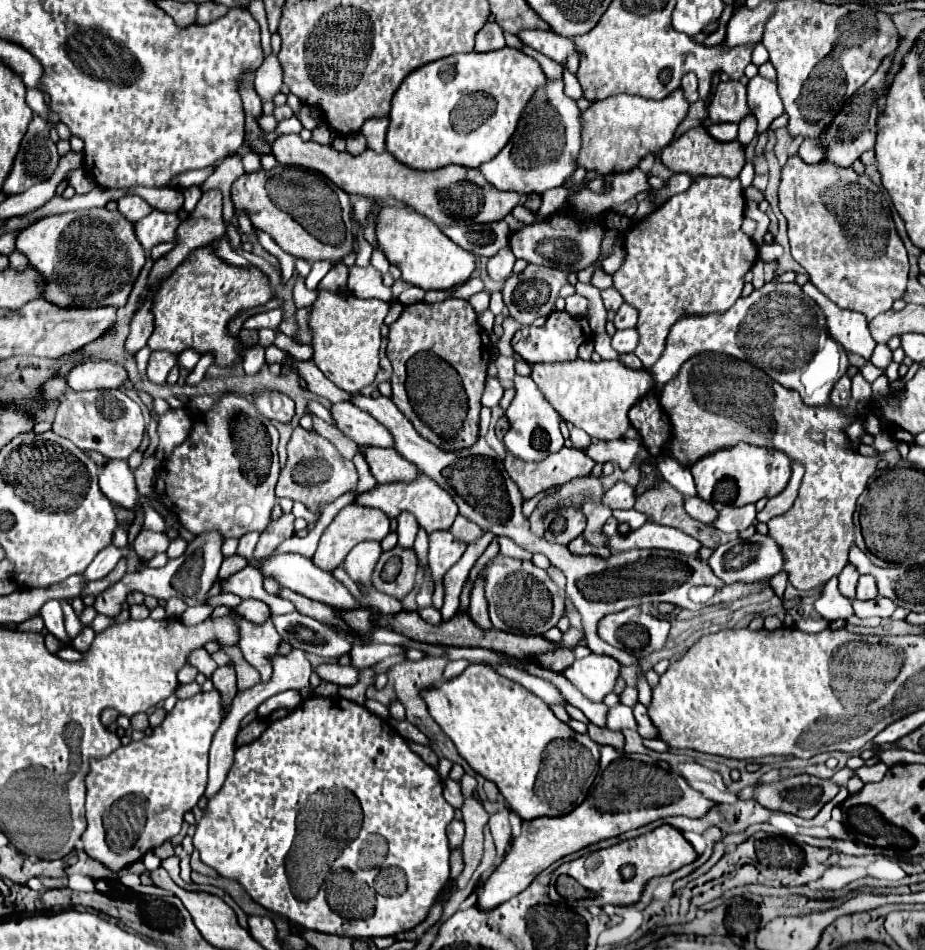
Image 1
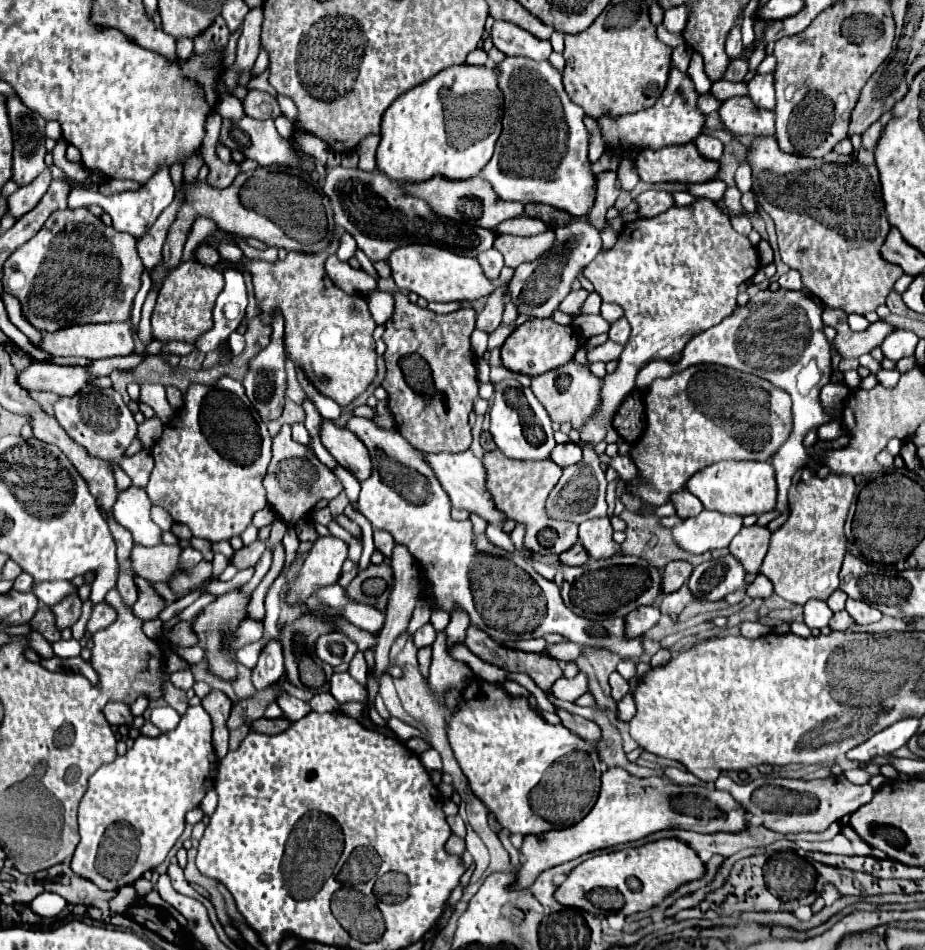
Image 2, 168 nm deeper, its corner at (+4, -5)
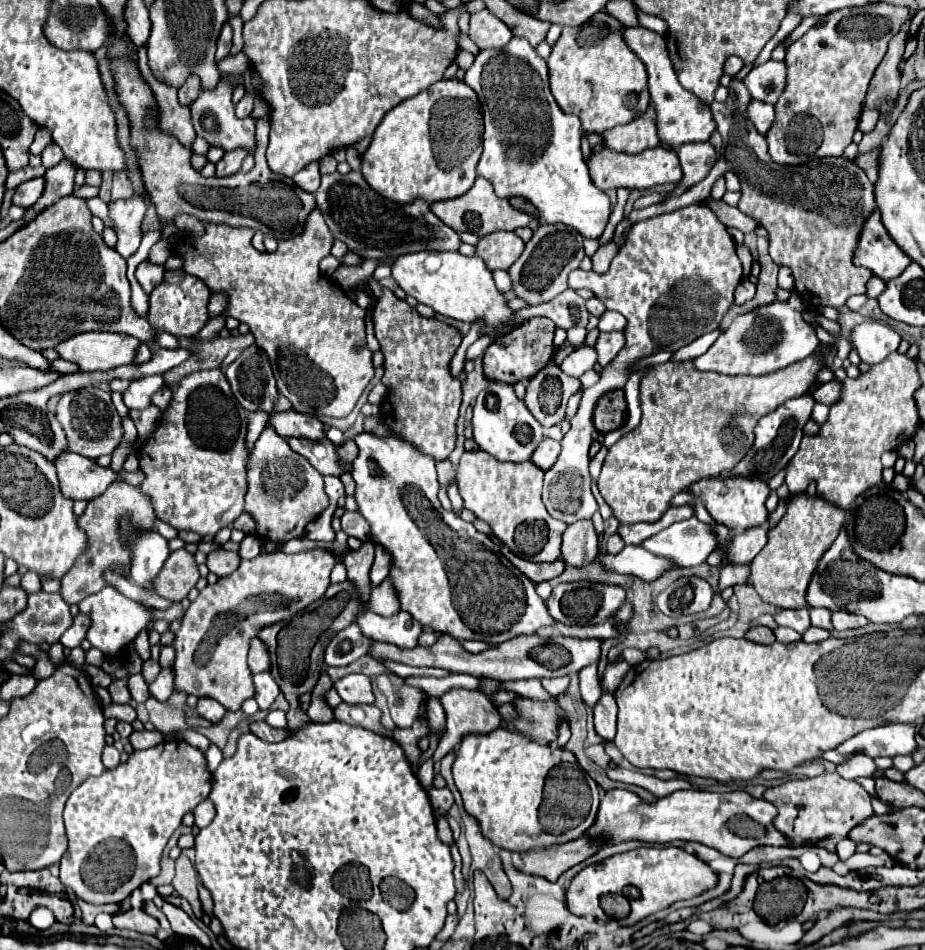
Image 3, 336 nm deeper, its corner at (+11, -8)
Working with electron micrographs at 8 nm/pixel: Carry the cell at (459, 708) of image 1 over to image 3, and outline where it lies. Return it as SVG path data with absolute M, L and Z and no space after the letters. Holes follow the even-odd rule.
M497 727L483 735L469 733L461 739L453 763L453 779L463 797L465 811L479 821L483 835L497 847L527 853L571 839L571 835L551 835L543 831L537 815L545 777L551 767L561 763L561 753L563 749L527 739L527 735L519 735L519 731L507 727Z

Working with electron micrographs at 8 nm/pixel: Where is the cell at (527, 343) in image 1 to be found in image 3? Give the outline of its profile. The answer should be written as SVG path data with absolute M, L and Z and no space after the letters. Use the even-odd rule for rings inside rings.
M533 317L531 321L519 325L505 337L499 337L493 345L487 347L483 355L485 377L491 381L503 381L503 383L517 383L523 379L531 379L553 359L555 355L553 335L555 335L555 323L551 323L551 319Z

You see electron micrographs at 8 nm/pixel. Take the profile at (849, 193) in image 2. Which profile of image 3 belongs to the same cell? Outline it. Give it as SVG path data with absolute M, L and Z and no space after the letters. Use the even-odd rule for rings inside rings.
M731 81L729 89L731 89L731 93L729 93L729 99L725 103L717 103L717 101L711 103L711 113L713 113L713 119L717 123L717 131L723 137L721 157L713 165L713 171L701 183L697 183L695 187L689 187L687 191L683 191L675 199L669 199L661 205L651 205L647 209L632 210L628 215L629 220L633 224L637 221L643 221L647 217L655 217L659 213L669 213L669 211L693 205L693 203L703 203L703 199L709 195L713 183L721 175L725 175L727 171L733 171L741 181L739 209L745 215L759 221L767 229L771 259L777 265L789 267L793 271L795 293L803 299L803 303L807 307L829 305L829 307L839 309L847 303L849 297L865 295L867 293L867 281L873 275L865 267L857 267L853 263L853 255L855 255L855 247L859 243L859 235L863 231L863 223L877 209L869 177L865 175L865 171L859 165L855 165L855 161L849 161L843 157L825 157L825 159L809 161L805 165L795 165L795 167L783 167L779 163L773 163L771 155L767 153L765 137L761 133L757 133L757 129L751 125L751 121L747 121L747 115L745 115L745 107L751 101L749 91L745 89L745 85L741 81Z

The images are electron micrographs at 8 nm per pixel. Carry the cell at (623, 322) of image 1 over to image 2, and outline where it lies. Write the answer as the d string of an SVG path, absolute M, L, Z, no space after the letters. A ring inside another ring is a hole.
M622 318L622 320L614 322L614 324L610 326L608 336L610 336L610 340L612 340L612 342L616 342L616 344L622 344L622 346L624 346L624 344L628 342L628 336L630 336L630 324L628 324L628 320L626 320L626 318Z

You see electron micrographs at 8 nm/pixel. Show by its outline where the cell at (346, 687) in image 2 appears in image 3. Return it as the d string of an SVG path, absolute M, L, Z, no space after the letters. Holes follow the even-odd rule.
M347 675L335 681L335 691L339 697L349 705L363 705L373 703L373 691L371 691L371 679L367 675Z

